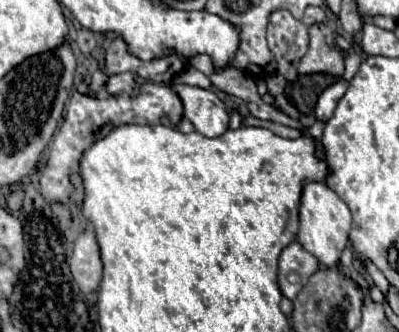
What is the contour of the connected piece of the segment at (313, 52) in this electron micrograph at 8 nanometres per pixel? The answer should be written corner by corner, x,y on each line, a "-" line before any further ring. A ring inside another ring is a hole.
315,23
309,27
309,51
299,63
299,73
327,73
341,77
343,75
343,57
335,47
333,31
325,23

